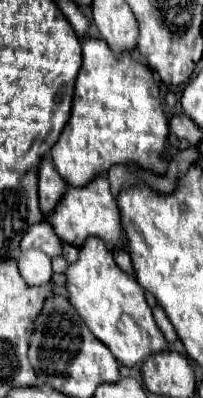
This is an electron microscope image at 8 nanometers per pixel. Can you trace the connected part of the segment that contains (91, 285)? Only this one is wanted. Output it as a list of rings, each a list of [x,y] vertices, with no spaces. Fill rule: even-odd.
[[[89,237],[79,249],[79,259],[67,269],[69,301],[87,323],[89,331],[109,347],[117,361],[125,367],[139,367],[149,355],[169,351],[169,343],[159,331],[151,307],[145,301],[143,287],[125,271],[121,271],[113,259],[113,253],[101,239]]]

